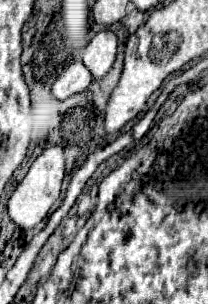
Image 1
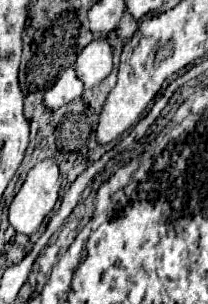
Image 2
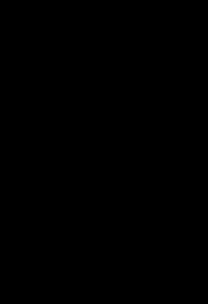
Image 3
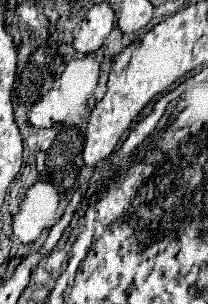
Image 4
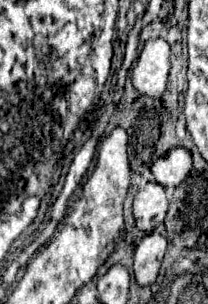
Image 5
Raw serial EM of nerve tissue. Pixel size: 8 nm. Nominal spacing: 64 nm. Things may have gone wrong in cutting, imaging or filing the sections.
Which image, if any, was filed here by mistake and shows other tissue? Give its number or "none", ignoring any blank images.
none

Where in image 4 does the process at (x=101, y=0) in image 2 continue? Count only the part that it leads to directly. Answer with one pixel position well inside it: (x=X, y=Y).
(x=95, y=30)

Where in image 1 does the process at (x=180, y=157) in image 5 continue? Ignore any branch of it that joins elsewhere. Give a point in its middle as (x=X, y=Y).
(x=77, y=78)

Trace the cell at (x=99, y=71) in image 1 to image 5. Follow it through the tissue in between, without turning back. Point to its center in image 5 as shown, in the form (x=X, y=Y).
(x=150, y=204)

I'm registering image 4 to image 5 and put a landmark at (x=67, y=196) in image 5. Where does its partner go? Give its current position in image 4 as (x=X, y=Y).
(x=151, y=119)

